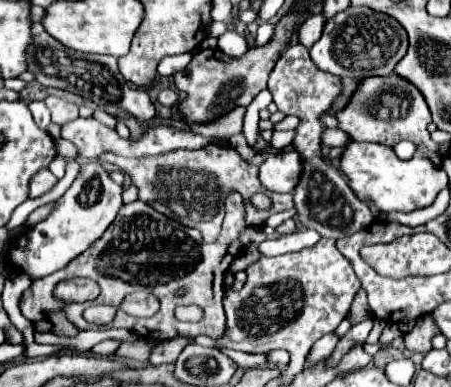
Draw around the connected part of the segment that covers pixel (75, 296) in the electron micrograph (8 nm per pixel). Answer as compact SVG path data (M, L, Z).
M71 278L57 284L57 296L67 302L87 302L95 300L99 294L99 286L93 280L87 278Z

